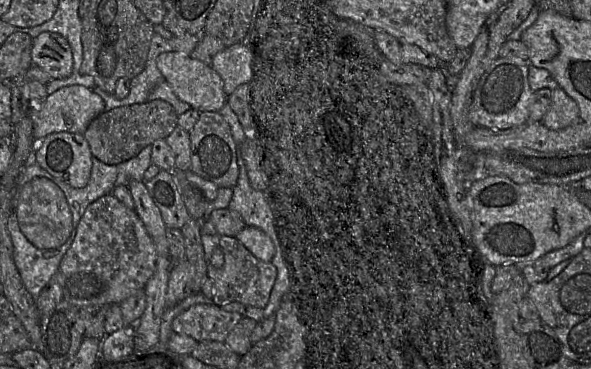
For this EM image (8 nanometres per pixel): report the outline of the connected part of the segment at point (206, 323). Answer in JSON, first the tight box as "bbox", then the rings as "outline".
{"bbox":[172,304,242,342],"outline":[[[195,304],[174,318],[172,329],[197,342],[224,342],[241,318],[242,315],[224,311],[218,305]]]}

